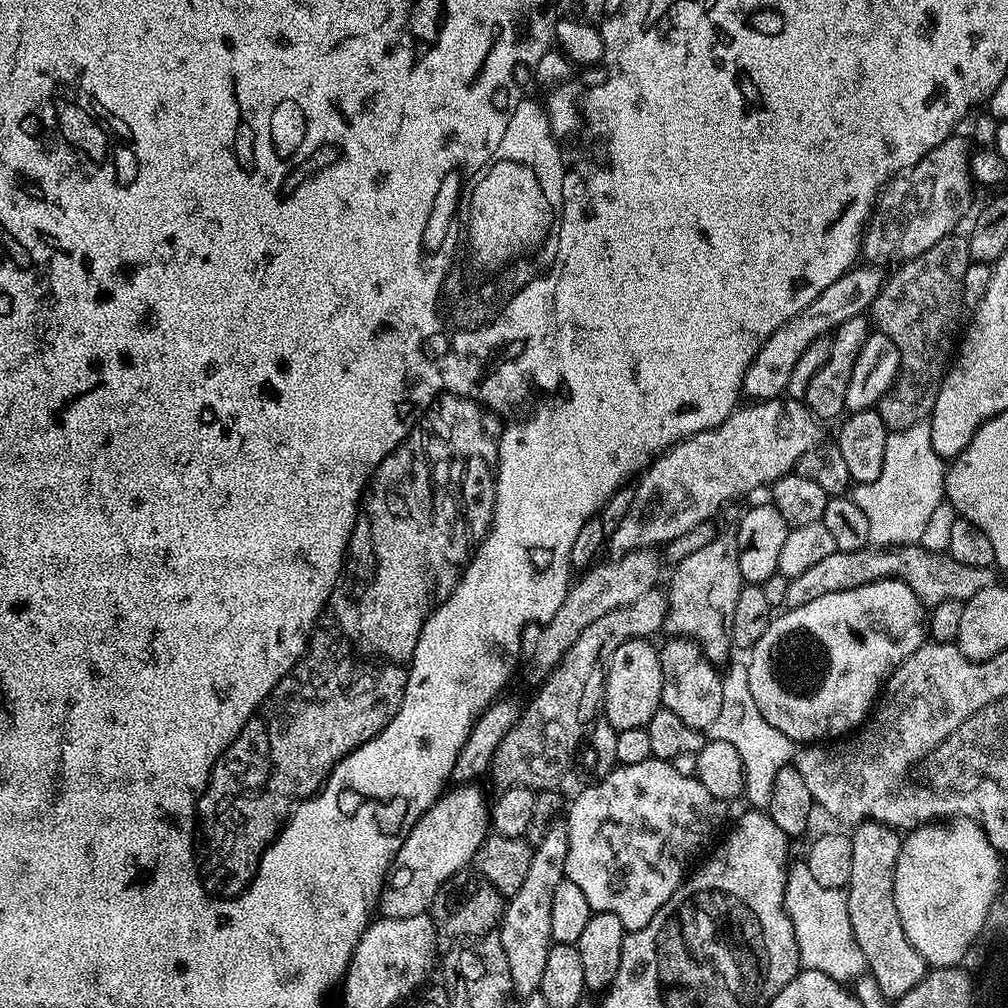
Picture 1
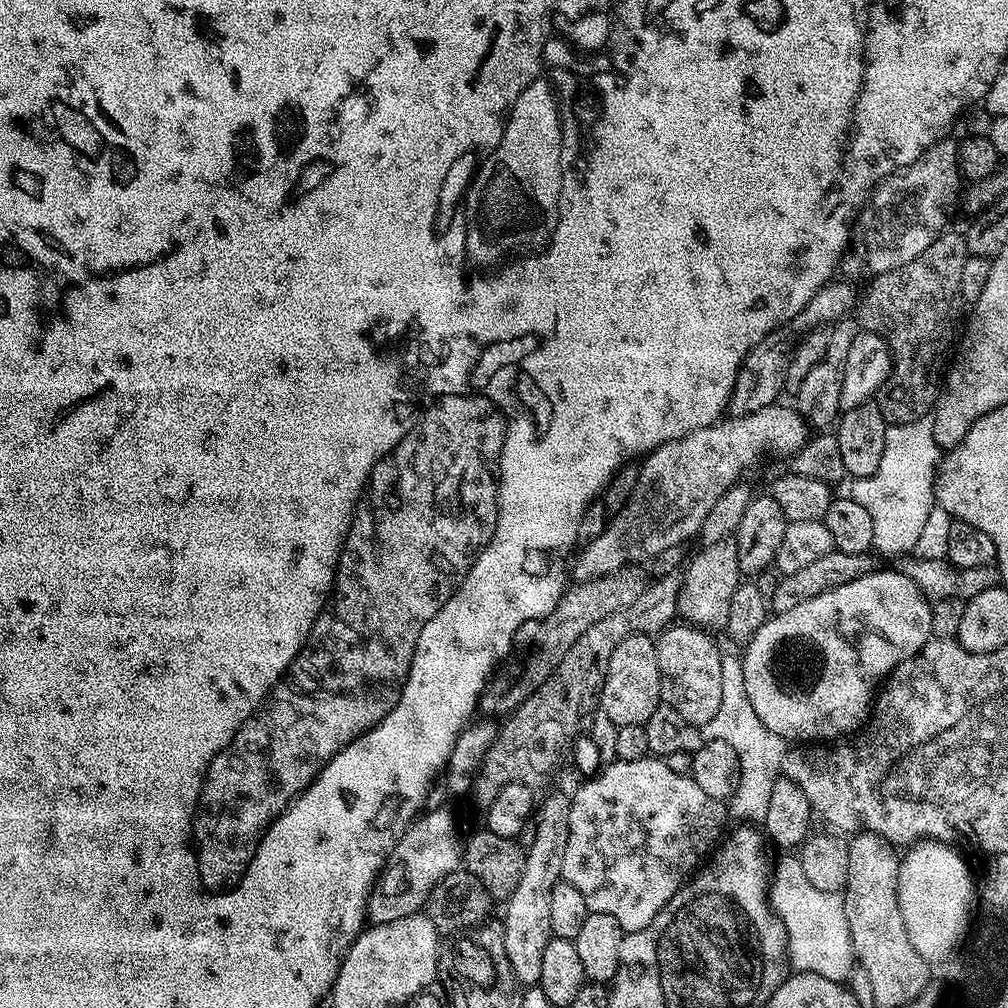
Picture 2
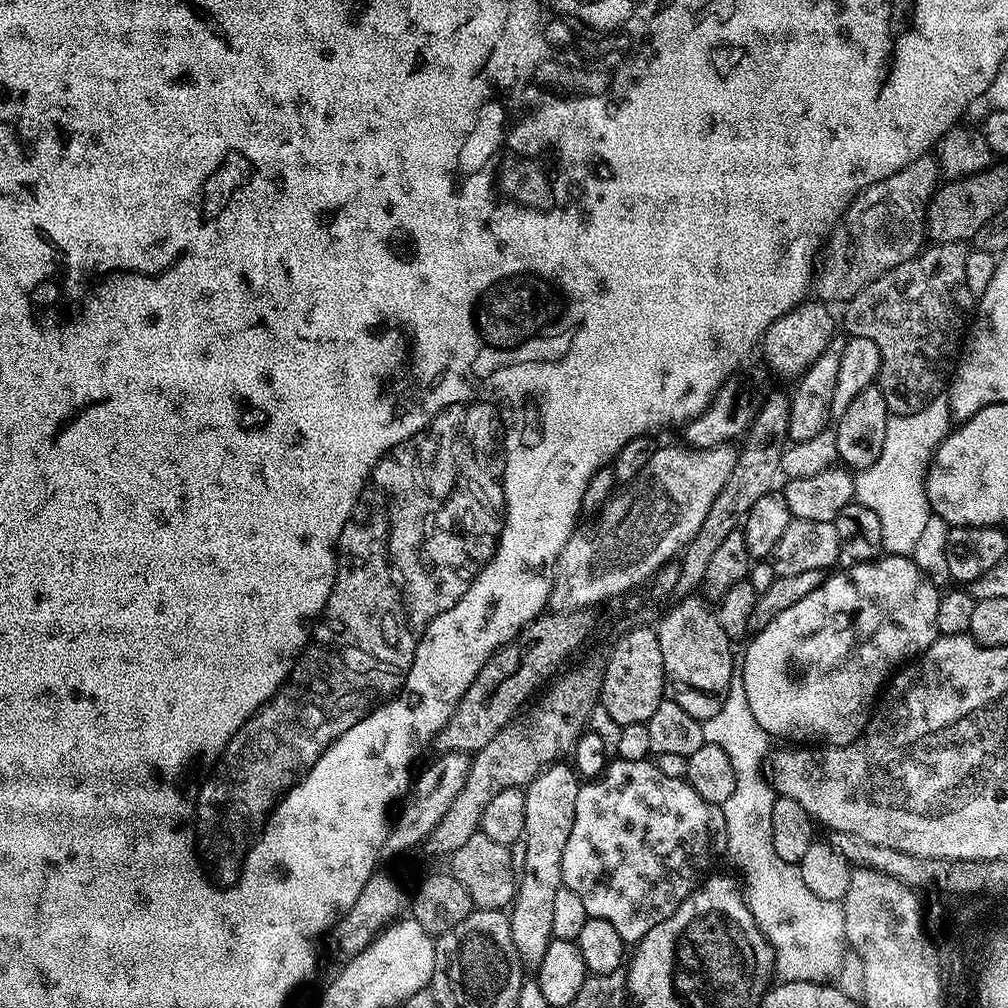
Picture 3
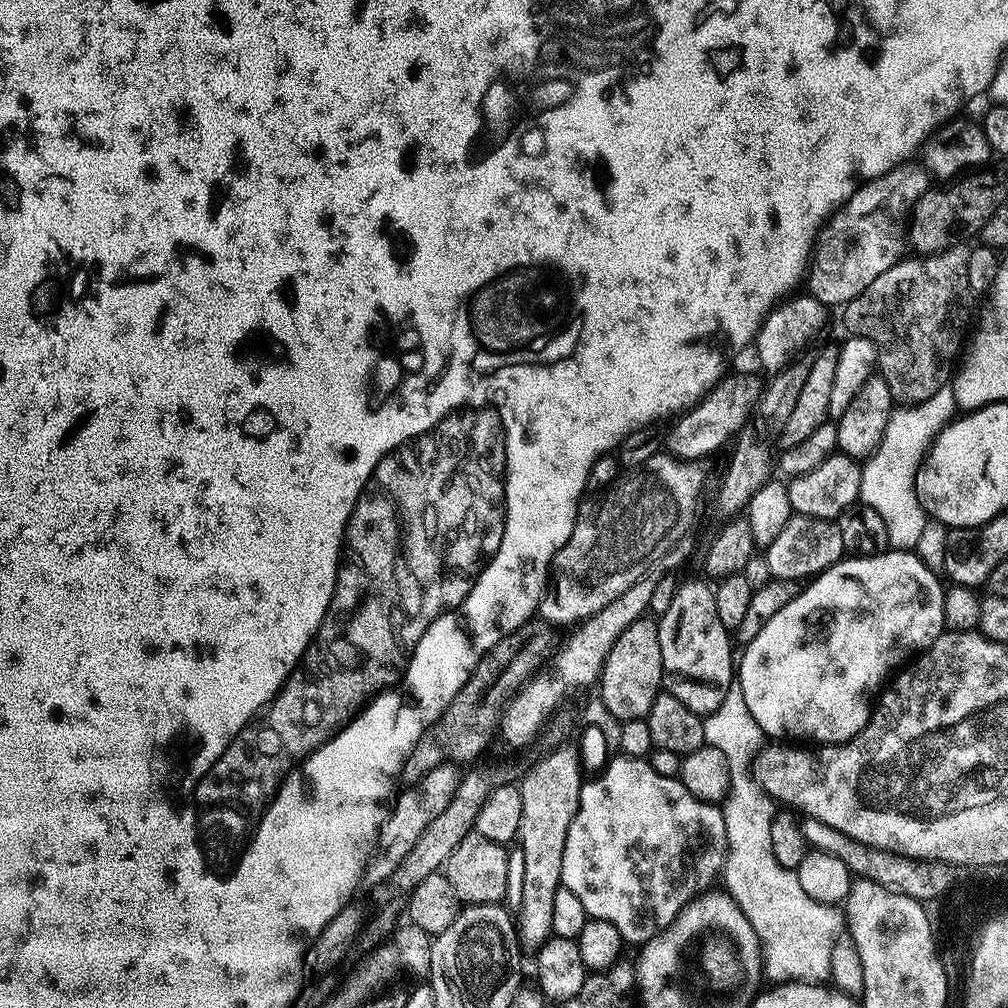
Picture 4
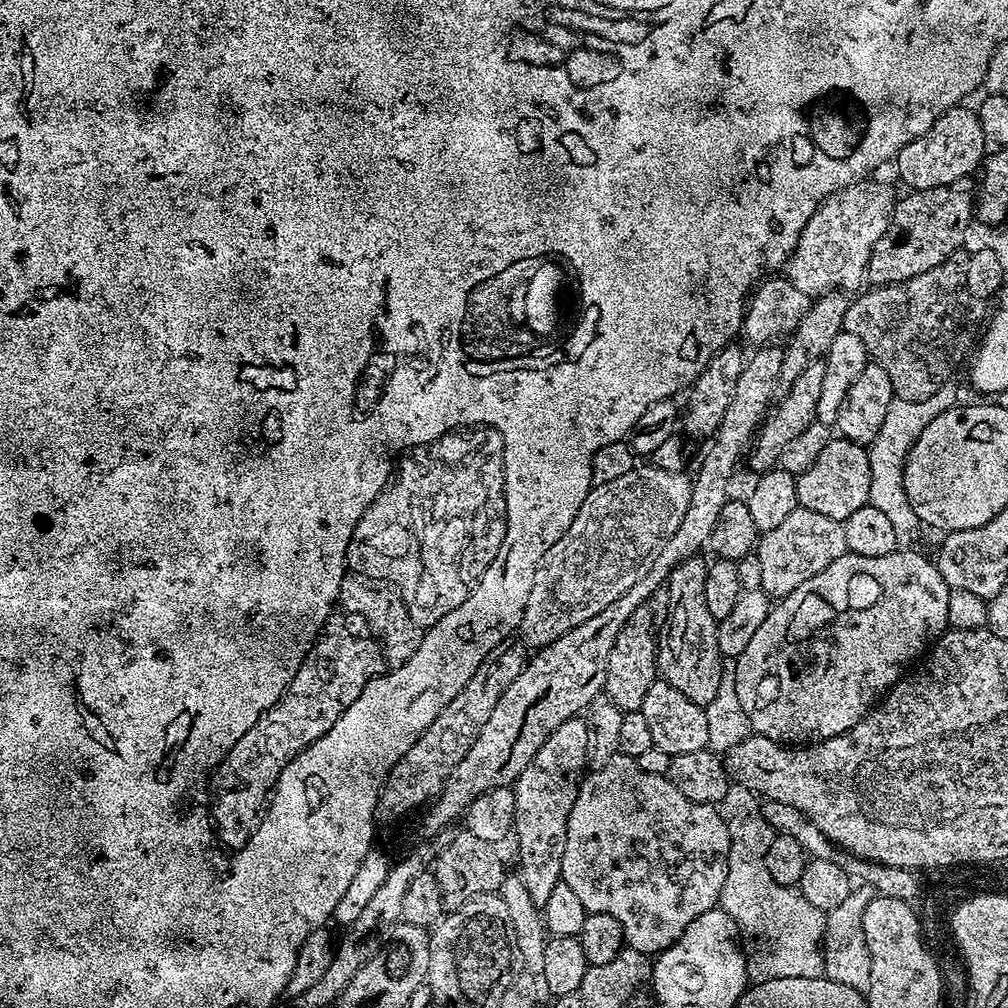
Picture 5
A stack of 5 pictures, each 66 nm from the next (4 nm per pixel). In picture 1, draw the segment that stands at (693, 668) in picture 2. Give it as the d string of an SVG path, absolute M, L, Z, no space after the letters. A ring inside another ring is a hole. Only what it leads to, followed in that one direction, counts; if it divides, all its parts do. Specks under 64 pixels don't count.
M668 638L664 645L659 645L658 651L658 671L662 674L661 705L678 714L678 718L682 718L686 726L708 729L722 710L722 676L717 665L711 664L692 640Z

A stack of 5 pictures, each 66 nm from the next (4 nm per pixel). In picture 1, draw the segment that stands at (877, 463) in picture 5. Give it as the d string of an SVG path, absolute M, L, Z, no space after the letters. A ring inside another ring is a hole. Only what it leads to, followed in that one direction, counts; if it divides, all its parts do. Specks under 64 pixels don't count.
M927 422L889 432L882 474L869 484L856 484L850 492L851 500L870 522L869 541L876 546L920 544L932 515L940 508L940 500L942 504L945 499L945 475L945 461L932 448Z

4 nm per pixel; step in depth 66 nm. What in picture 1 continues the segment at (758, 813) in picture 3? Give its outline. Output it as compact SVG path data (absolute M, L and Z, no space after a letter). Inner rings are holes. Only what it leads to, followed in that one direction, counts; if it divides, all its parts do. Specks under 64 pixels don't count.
M729 667L722 676L722 710L720 716L706 729L713 740L730 742L742 758L744 767L744 796L752 806L767 806L770 802L770 790L774 790L774 774L789 767L790 761L798 751L797 741L786 738L758 710L754 703L754 694L750 694L750 674L747 667L740 669ZM807 870L789 871L784 882L784 908L794 926L798 954L804 968L818 970L841 982L855 982L865 975L864 955L854 938L848 898L841 889L820 885Z

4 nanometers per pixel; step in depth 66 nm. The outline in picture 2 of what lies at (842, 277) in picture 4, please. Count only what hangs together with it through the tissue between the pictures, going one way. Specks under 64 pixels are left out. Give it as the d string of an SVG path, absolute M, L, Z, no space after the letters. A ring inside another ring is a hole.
M952 138L940 140L910 166L881 180L854 221L850 249L842 262L843 273L880 275L913 261L949 227L948 211L955 200L957 203L961 184L960 149Z

